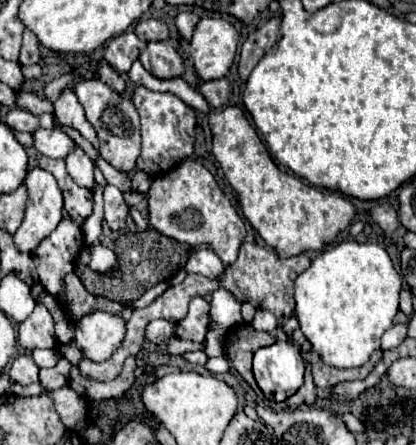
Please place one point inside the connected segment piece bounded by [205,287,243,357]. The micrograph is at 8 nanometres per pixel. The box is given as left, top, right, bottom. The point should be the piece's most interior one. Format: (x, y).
(225, 310)

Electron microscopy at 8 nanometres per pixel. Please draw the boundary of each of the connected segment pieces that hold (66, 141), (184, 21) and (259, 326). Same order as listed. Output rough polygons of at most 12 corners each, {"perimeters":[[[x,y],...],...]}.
{"perimeters":[[[37,129],[35,149],[65,159],[77,143],[63,131]],[[179,11],[175,25],[185,41],[193,37],[199,17],[193,11]],[[259,309],[251,327],[271,331],[277,327],[273,313]]]}

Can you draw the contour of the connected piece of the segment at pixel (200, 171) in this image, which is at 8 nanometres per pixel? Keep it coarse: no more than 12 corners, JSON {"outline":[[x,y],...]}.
{"outline":[[197,161],[157,177],[149,223],[225,265],[247,229]]}

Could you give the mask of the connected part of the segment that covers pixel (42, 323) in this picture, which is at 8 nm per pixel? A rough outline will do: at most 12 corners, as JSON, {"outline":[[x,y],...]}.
{"outline":[[45,305],[19,323],[19,345],[53,349],[53,319]]}

